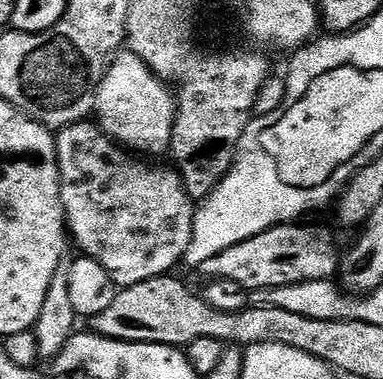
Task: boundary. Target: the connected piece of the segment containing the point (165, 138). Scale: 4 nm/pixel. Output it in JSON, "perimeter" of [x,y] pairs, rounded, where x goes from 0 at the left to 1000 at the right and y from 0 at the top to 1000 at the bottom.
{"perimeter":[[[337,137],[298,145],[277,198],[261,211],[245,277],[253,330],[279,359],[371,412],[431,409],[449,369],[457,298],[460,259],[436,219],[410,206],[355,145]]]}

